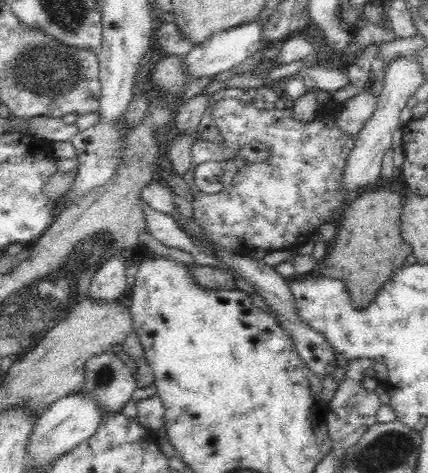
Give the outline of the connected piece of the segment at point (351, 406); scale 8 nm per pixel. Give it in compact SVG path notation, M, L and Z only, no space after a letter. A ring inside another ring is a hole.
M369 358L346 359L345 374L342 380L336 384L336 393L328 402L328 409L324 414L324 422L330 435L332 446L336 450L345 450L354 446L360 437L373 425L377 423L376 414L382 405L378 394L370 392L363 384L365 372L371 368L374 363Z

